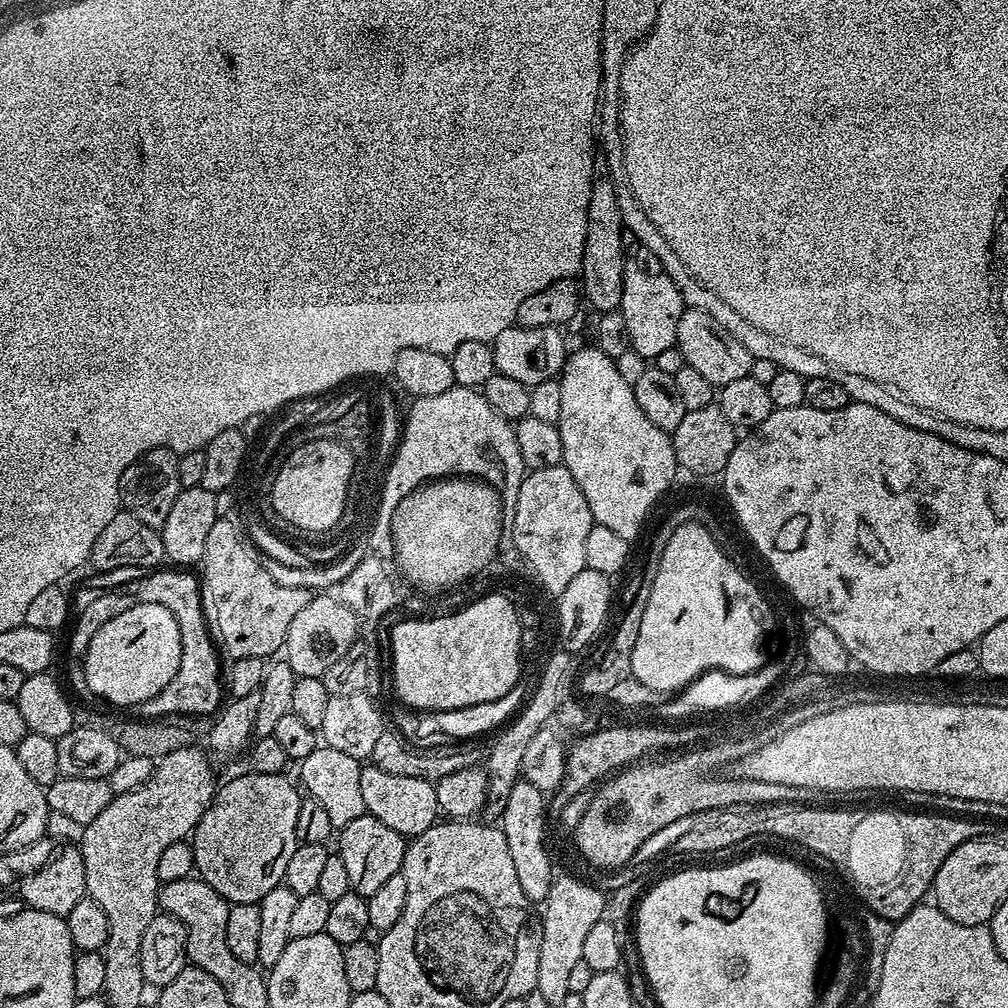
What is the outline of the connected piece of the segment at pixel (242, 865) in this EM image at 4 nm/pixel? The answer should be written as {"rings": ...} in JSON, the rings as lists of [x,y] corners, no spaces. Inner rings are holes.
{"rings":[[[251,770],[245,773],[245,776],[236,776],[229,784],[221,783],[217,787],[212,804],[206,814],[202,814],[190,837],[199,879],[205,880],[229,905],[259,904],[262,897],[283,881],[290,854],[294,854],[298,843],[296,827],[302,796],[297,785],[292,785],[284,774],[258,774]]]}

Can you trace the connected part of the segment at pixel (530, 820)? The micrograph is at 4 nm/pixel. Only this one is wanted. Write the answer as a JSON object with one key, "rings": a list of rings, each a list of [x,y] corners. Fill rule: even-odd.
{"rings":[[[521,778],[510,790],[510,798],[506,798],[506,806],[498,817],[498,826],[506,834],[506,846],[510,846],[510,859],[514,862],[514,871],[518,873],[518,882],[529,902],[542,902],[546,899],[554,879],[552,860],[544,845],[544,839],[548,836],[549,812],[545,793]]]}

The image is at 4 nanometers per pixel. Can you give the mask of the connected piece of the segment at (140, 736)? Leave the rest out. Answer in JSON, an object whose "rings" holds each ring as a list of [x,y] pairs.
{"rings":[[[77,707],[74,712],[75,727],[90,726],[94,730],[102,730],[102,734],[110,734],[114,742],[118,742],[121,753],[129,756],[150,758],[154,762],[174,750],[194,748],[207,741],[212,729],[213,717],[207,716],[155,716],[152,719],[127,718],[111,716],[108,712],[95,712],[92,708]]]}

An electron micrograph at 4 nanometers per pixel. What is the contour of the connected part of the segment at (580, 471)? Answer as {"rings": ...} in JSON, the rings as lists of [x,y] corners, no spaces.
{"rings":[[[594,346],[580,348],[573,356],[571,353],[558,379],[562,386],[562,414],[558,427],[562,434],[563,465],[574,474],[574,482],[578,482],[578,490],[582,490],[590,506],[593,521],[614,530],[614,534],[629,542],[635,541],[648,511],[659,502],[660,495],[671,486],[678,473],[671,435],[658,430],[658,426],[638,410],[632,385],[618,374],[615,359]]]}

